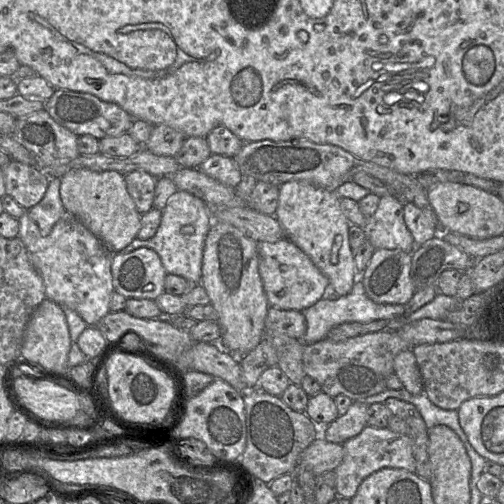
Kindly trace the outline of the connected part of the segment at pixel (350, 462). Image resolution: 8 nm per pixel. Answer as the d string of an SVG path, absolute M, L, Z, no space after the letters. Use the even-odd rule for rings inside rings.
M366 426L357 436L343 444L343 458L336 473L335 491L338 497L352 499L364 479L383 468L400 468L416 472L413 456L413 441L410 436L396 433L386 428Z

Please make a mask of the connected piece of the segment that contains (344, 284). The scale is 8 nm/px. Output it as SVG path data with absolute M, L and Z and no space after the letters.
M289 181L279 186L279 200L275 217L286 238L300 248L314 265L328 278L341 296L349 294L358 282L353 251L349 244L350 223L344 215L337 192L331 192L306 181Z

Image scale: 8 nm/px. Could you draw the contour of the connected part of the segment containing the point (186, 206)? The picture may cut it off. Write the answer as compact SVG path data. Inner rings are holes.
M177 190L162 210L160 226L155 235L148 240L136 237L118 253L127 254L140 247L152 249L160 257L167 274L181 276L191 284L200 284L204 242L213 220L212 209L202 199L187 191Z

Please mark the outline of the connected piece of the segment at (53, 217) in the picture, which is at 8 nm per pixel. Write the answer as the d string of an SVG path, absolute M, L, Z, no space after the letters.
M49 178L44 197L38 204L28 209L27 213L37 224L40 234L46 237L65 211L60 198L60 178Z

